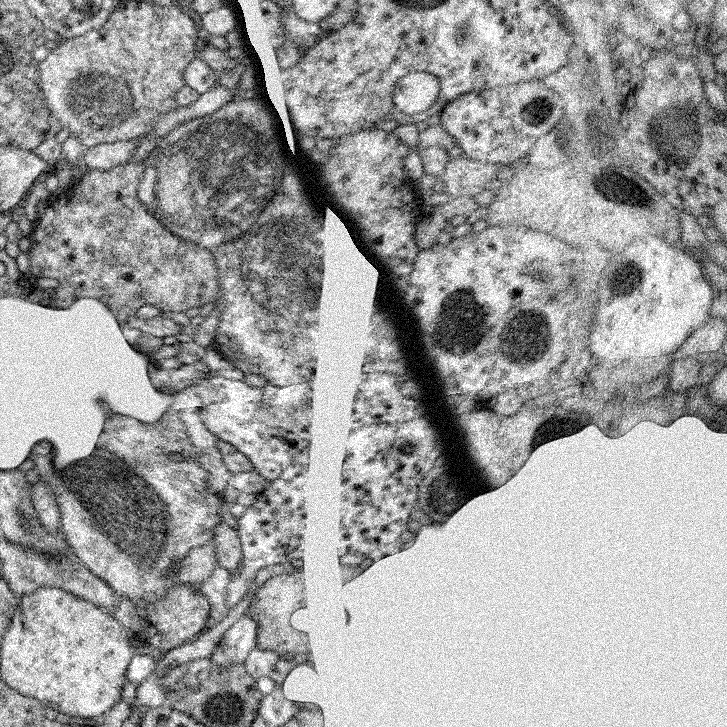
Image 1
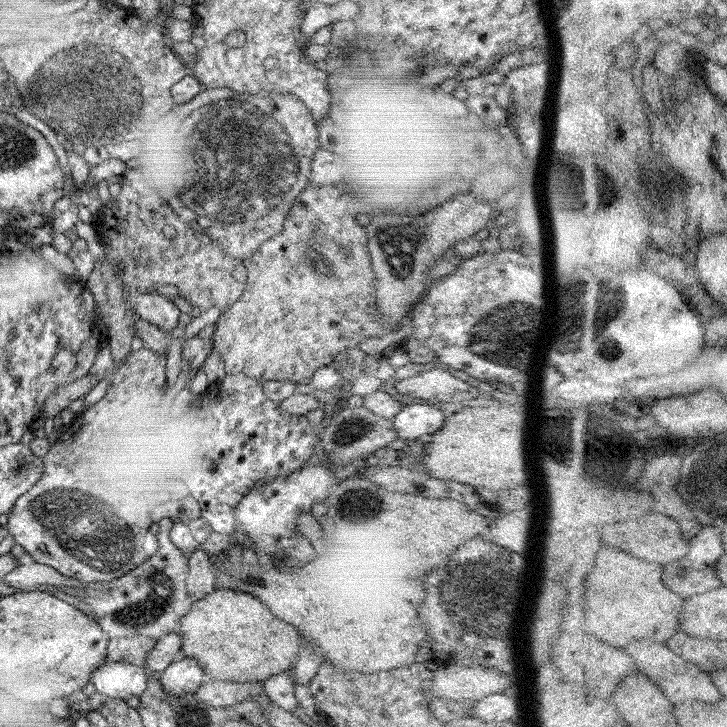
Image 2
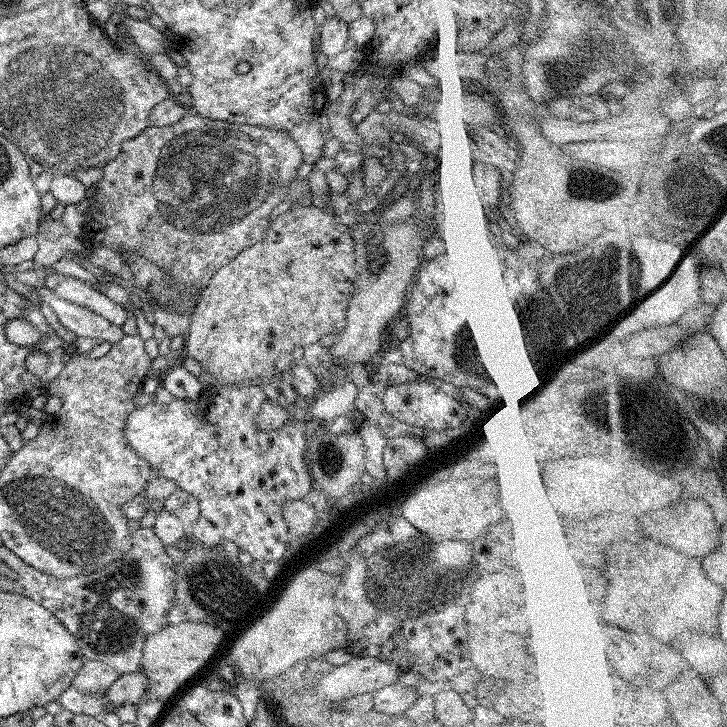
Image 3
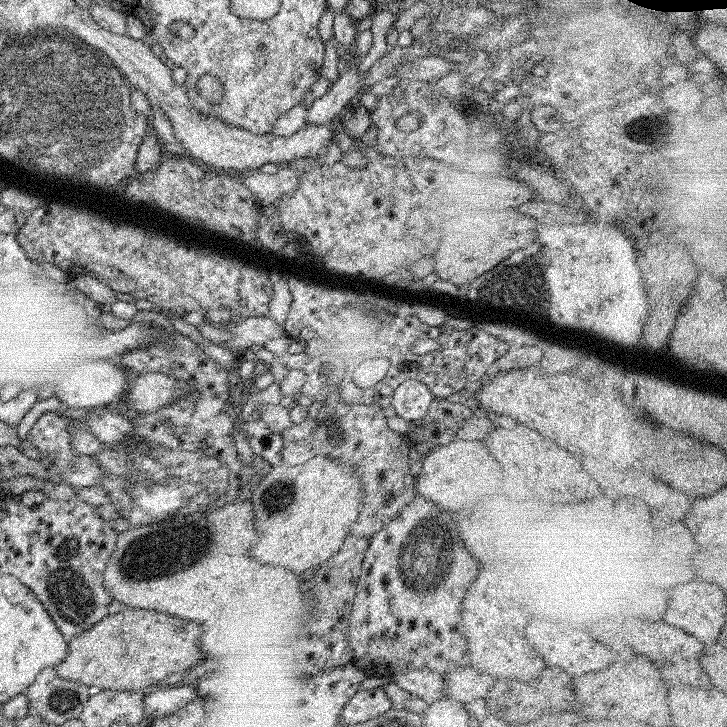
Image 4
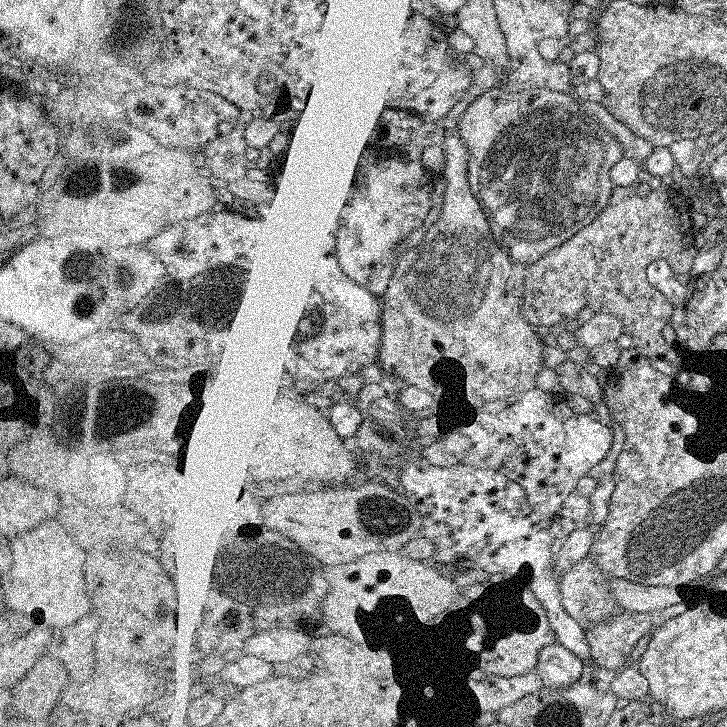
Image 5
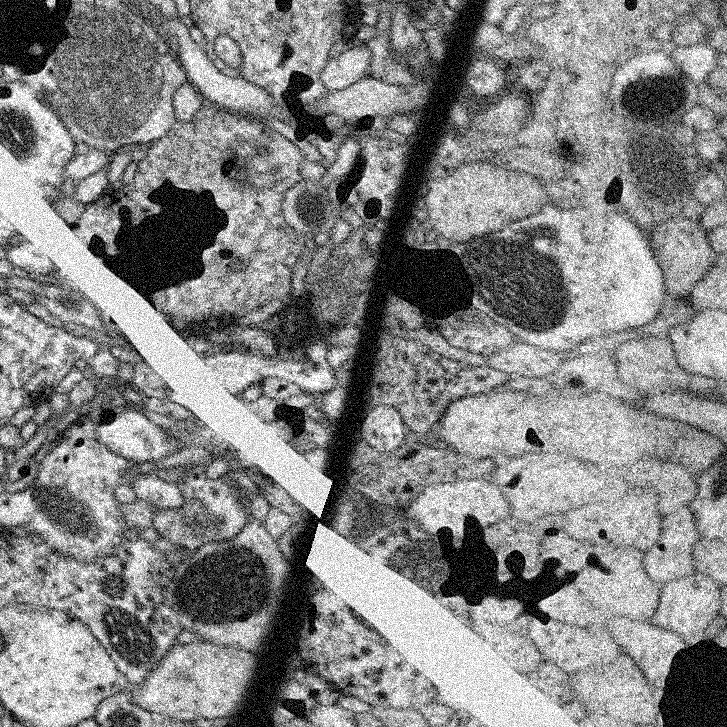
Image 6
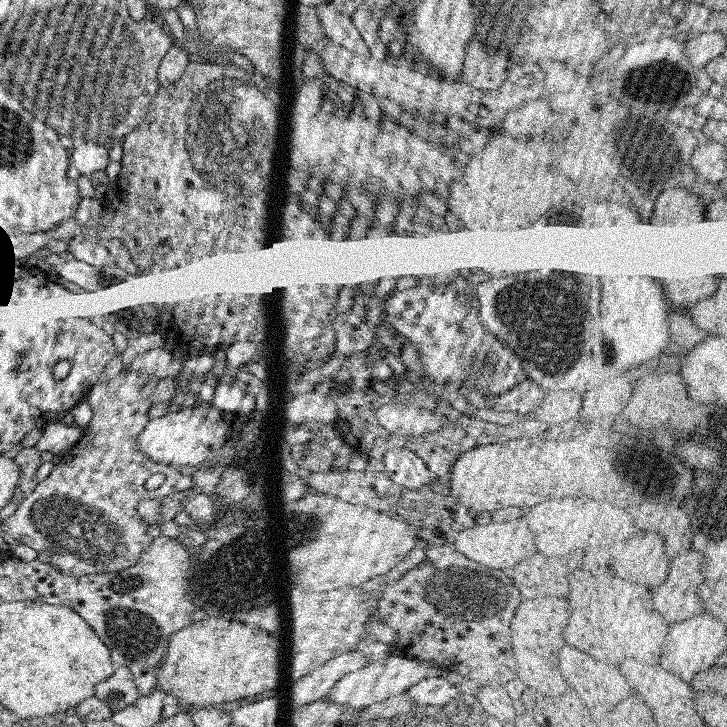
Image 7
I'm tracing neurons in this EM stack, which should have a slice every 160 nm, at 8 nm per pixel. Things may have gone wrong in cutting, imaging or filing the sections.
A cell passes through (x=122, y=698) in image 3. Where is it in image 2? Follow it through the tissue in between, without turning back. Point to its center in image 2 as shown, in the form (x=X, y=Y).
(x=168, y=650)

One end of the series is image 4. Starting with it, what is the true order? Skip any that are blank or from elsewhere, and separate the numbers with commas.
4, 6, 7, 3, 2, 5, 1

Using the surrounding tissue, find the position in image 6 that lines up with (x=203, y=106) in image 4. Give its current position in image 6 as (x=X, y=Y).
(x=228, y=69)

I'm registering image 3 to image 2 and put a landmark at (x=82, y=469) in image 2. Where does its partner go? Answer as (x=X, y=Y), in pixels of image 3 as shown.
(x=64, y=456)

